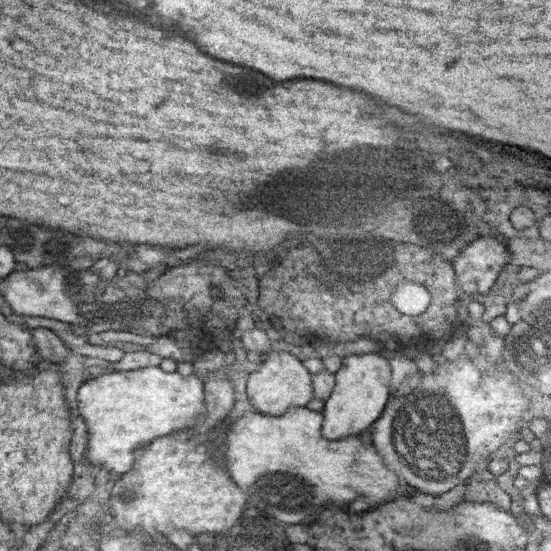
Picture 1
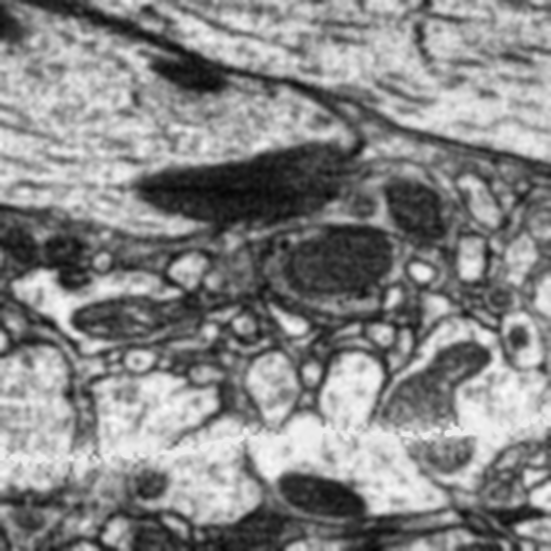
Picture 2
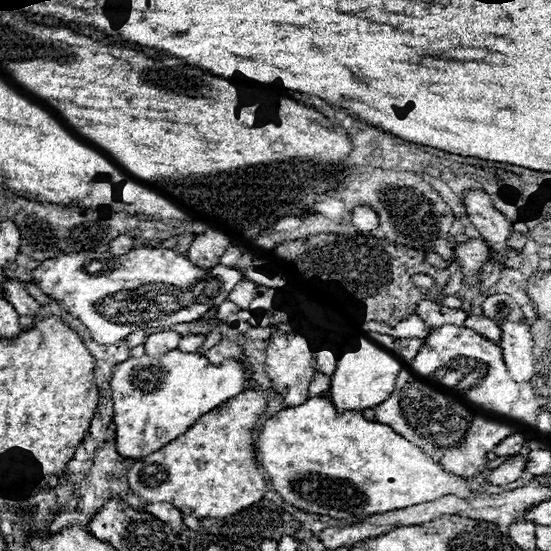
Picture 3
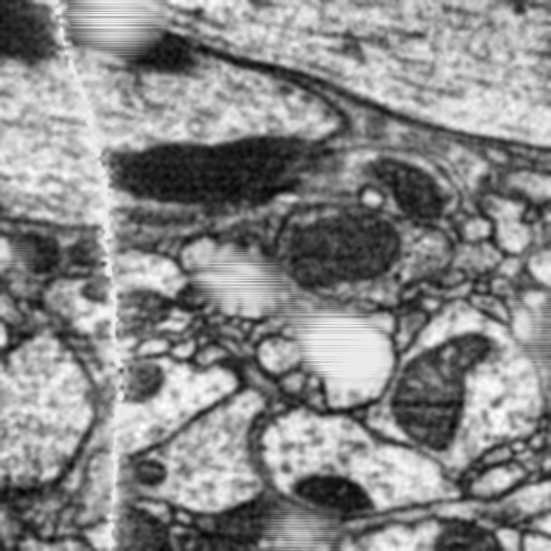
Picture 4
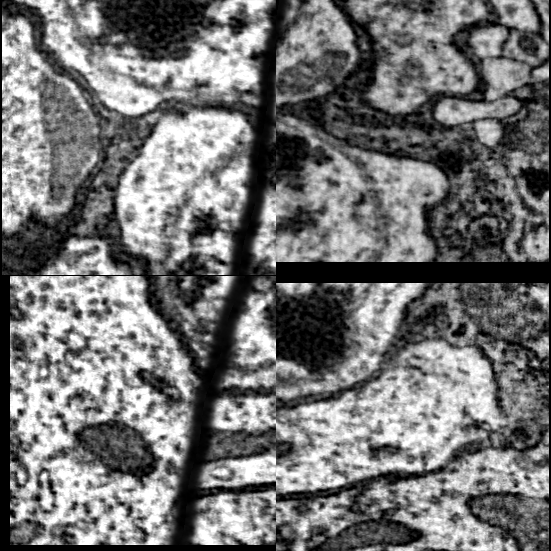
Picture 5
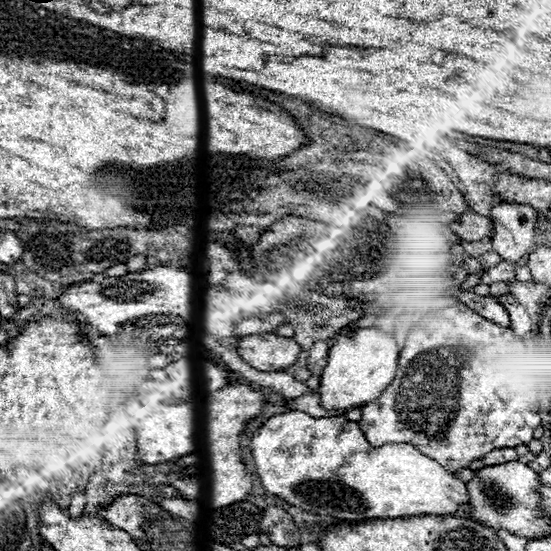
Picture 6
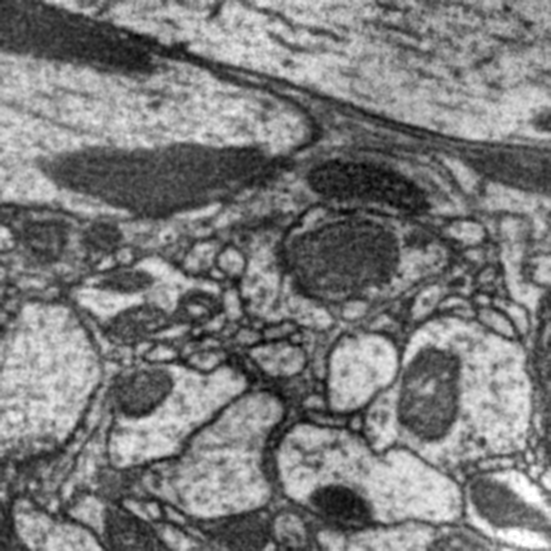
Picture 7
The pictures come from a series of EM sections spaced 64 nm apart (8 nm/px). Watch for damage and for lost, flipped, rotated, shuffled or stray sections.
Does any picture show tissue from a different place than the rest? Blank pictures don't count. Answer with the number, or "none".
5

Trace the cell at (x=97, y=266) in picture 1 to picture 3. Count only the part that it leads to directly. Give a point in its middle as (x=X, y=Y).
(x=120, y=246)

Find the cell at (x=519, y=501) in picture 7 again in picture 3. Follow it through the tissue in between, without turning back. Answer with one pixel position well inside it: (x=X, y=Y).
(x=512, y=470)

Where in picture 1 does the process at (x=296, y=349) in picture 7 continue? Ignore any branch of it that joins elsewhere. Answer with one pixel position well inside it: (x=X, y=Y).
(x=284, y=381)

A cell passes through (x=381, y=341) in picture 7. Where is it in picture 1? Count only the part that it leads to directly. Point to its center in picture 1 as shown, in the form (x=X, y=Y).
(x=361, y=394)

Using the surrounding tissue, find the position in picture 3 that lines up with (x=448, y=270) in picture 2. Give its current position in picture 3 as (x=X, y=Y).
(x=450, y=281)

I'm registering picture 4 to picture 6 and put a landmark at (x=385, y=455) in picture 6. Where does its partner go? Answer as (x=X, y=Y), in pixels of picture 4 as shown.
(x=387, y=454)

